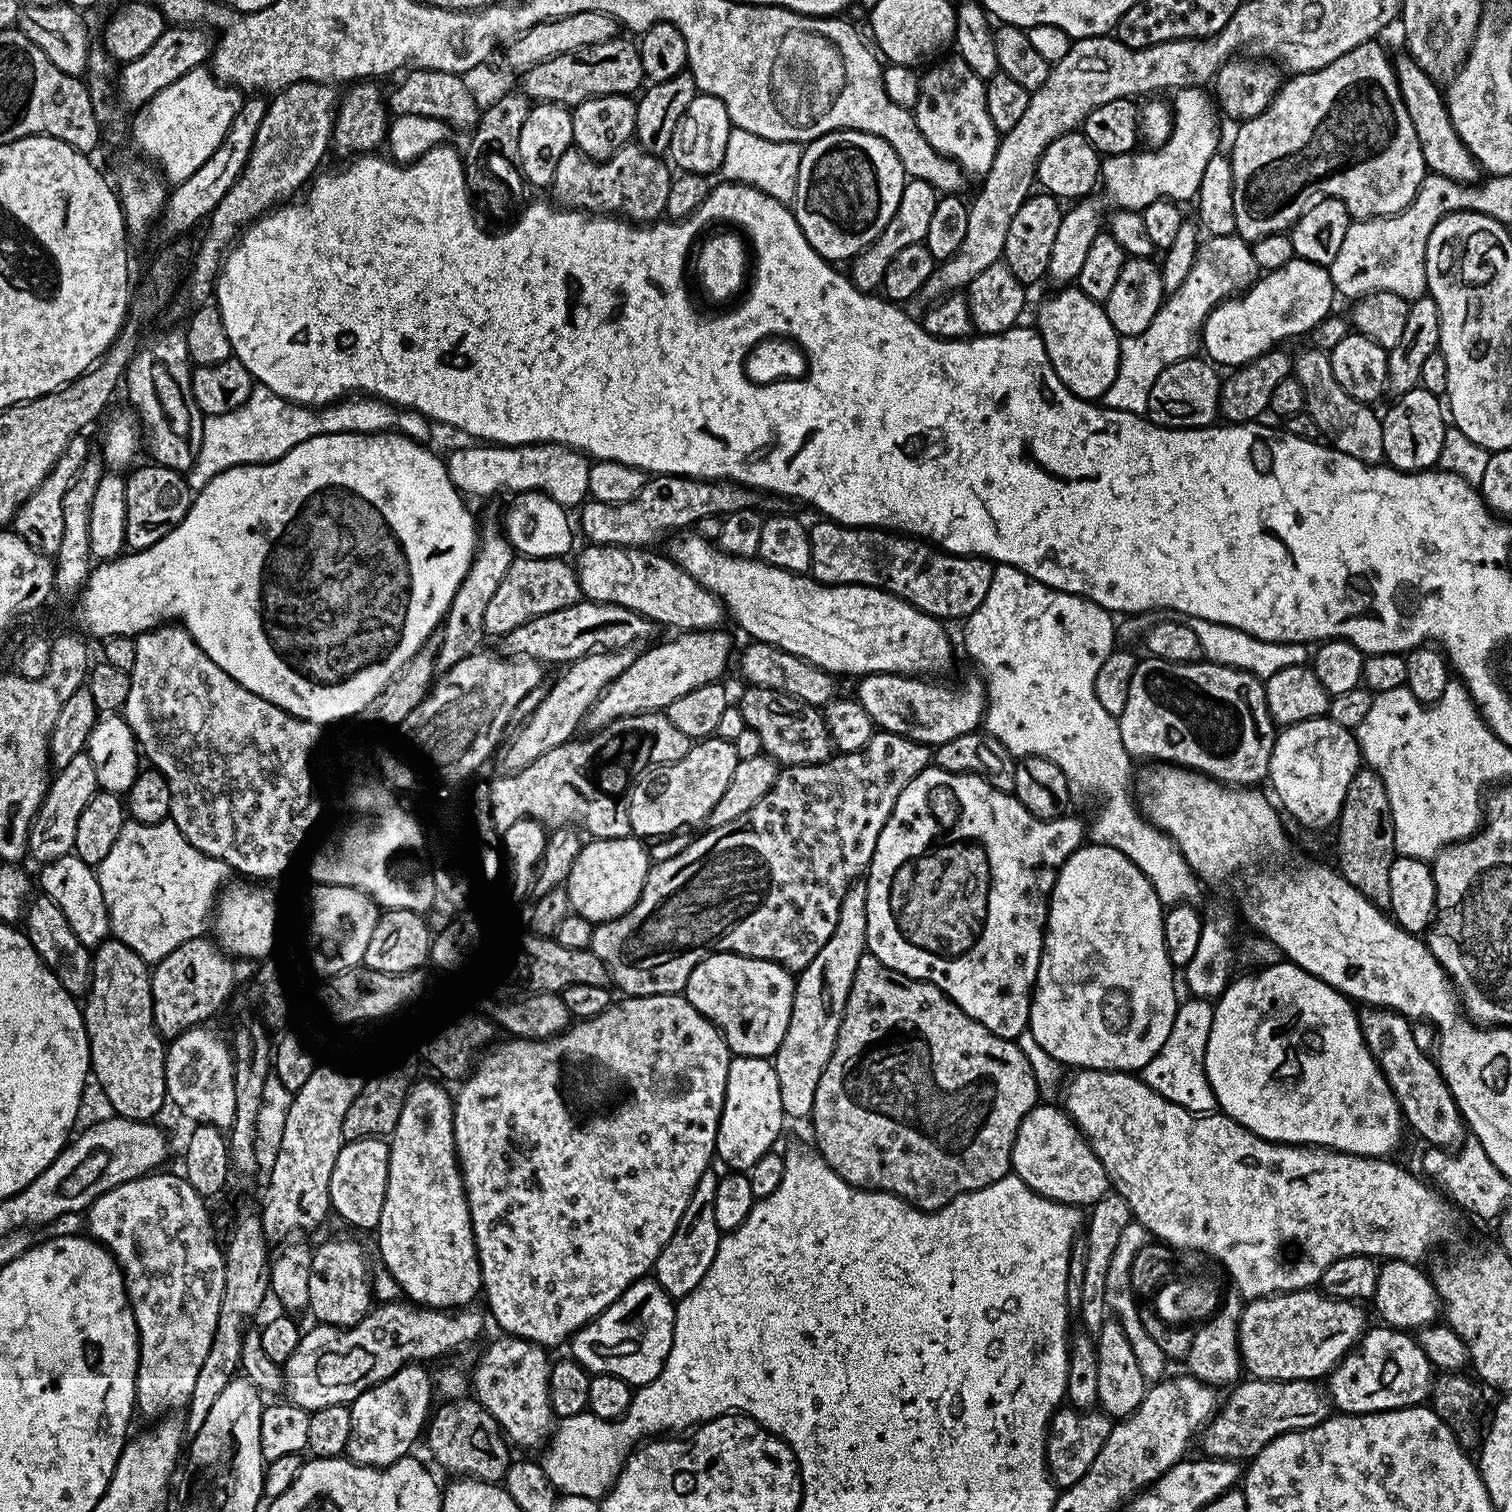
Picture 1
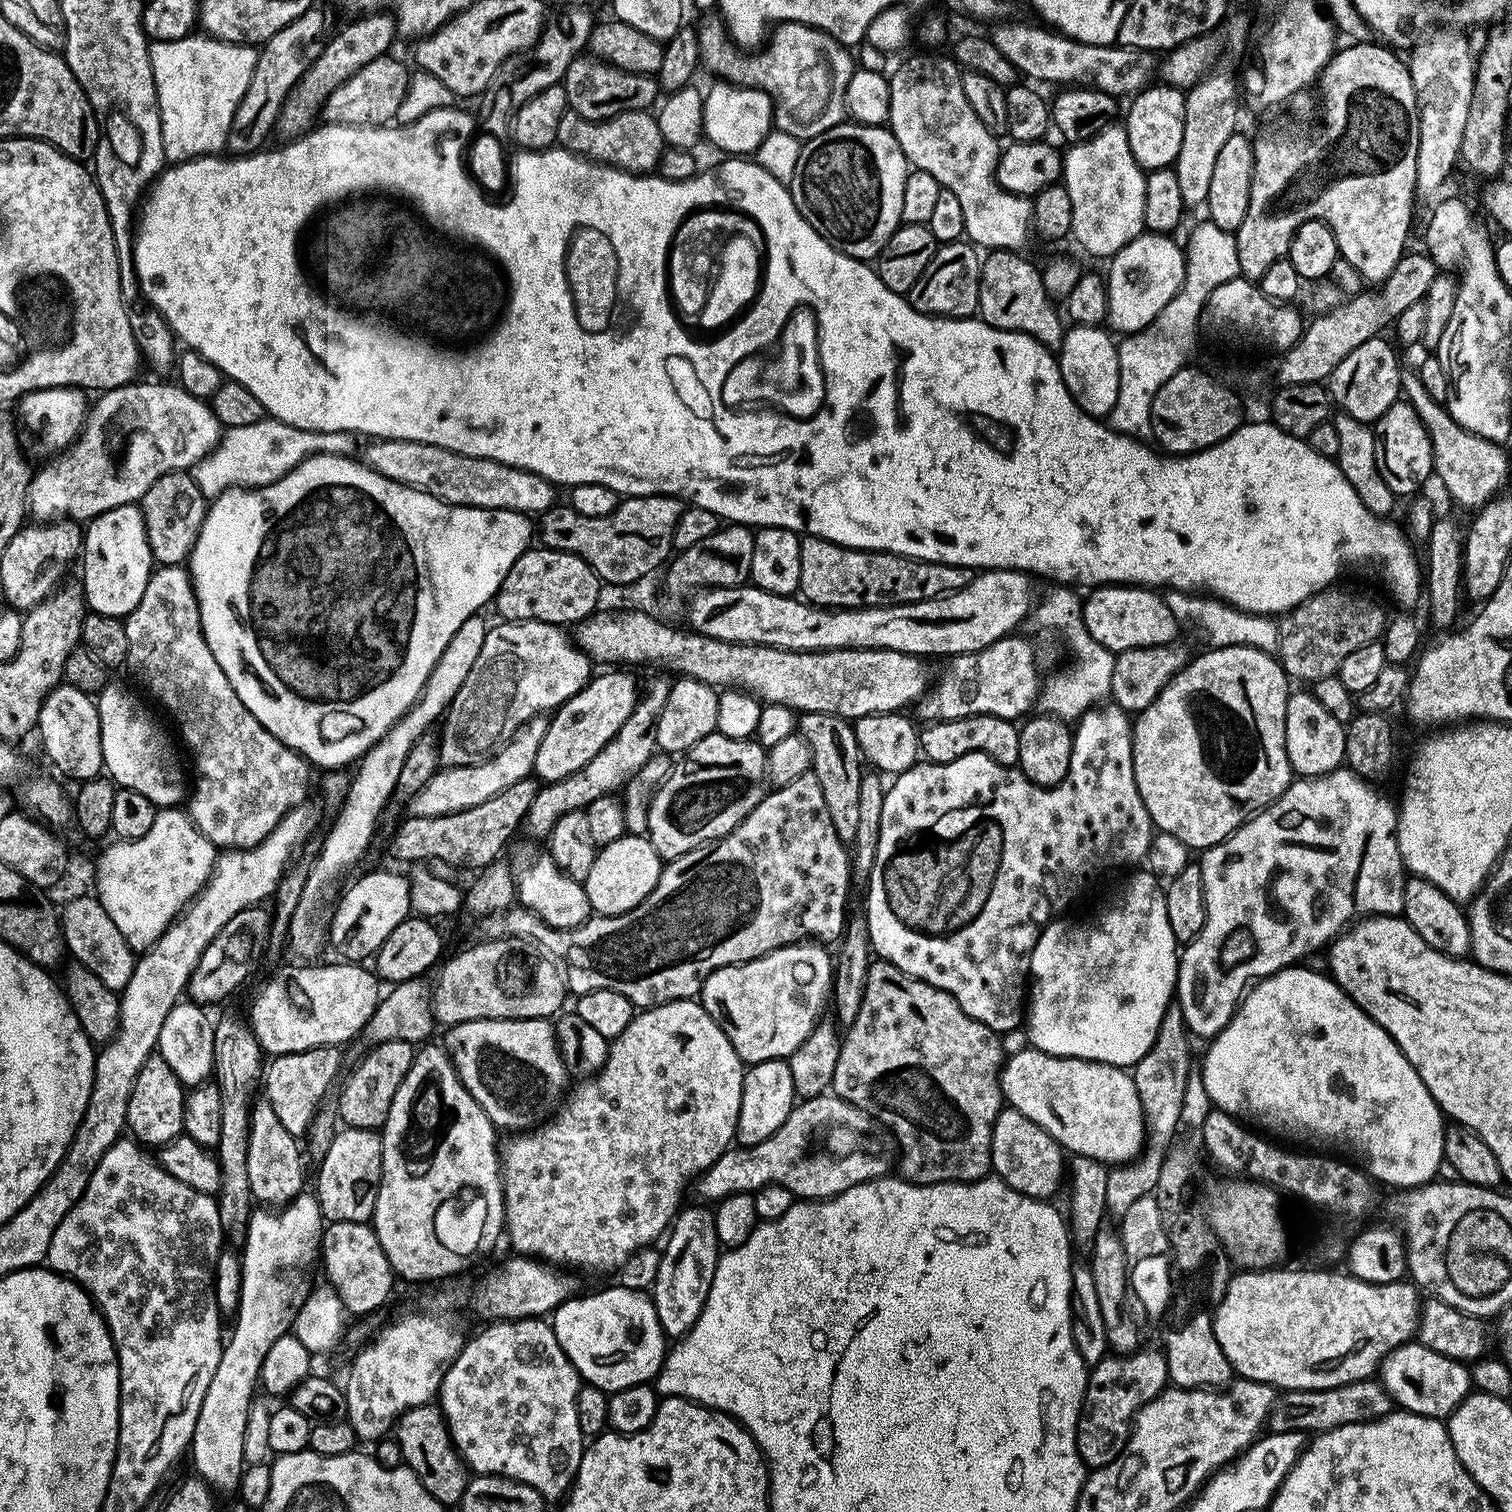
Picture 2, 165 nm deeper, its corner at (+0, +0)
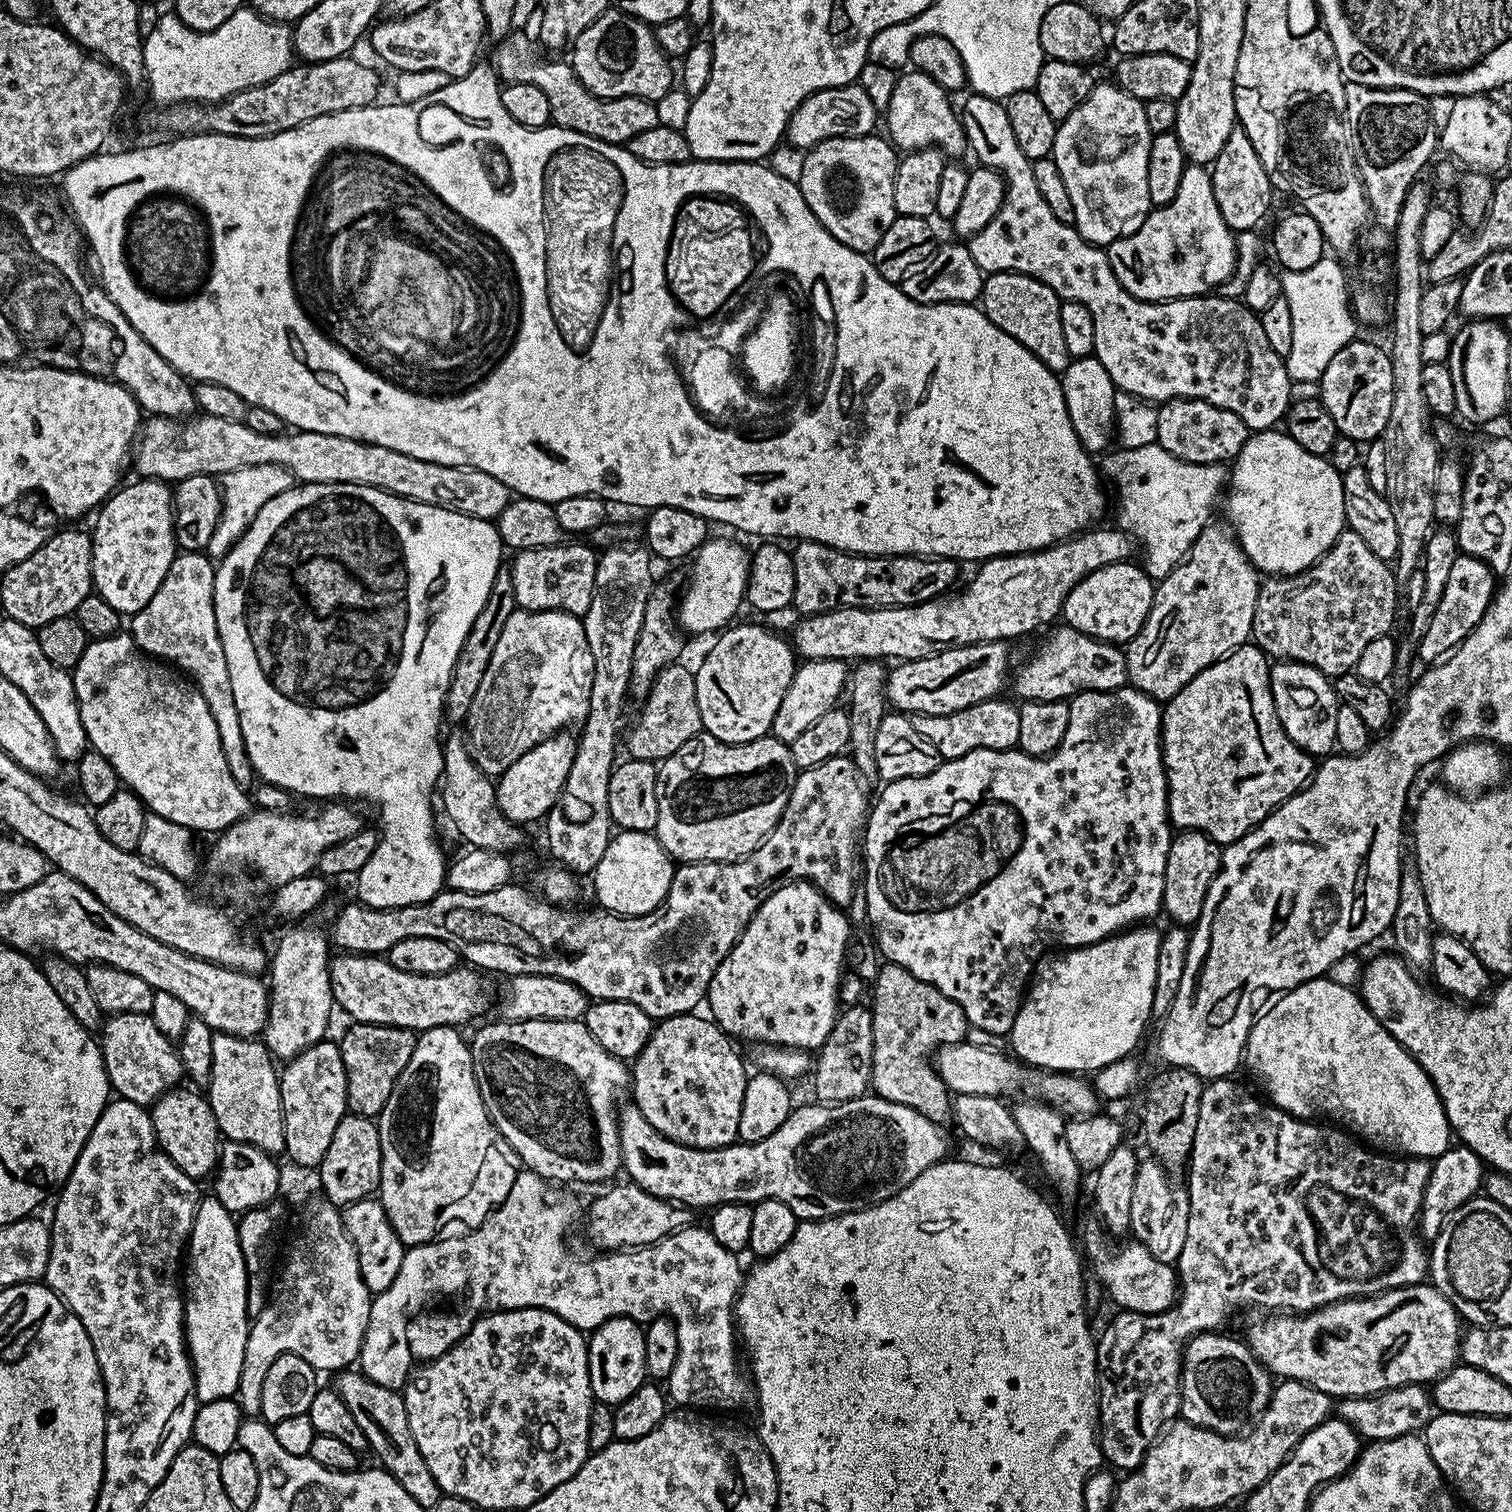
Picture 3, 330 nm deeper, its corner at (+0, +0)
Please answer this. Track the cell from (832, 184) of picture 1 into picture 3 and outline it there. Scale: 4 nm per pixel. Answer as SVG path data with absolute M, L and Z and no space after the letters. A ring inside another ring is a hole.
M883 135L839 136L819 140L807 149L799 180L806 206L814 210L818 222L846 246L871 254L882 242L882 234L897 218L894 206L894 178L898 152Z

